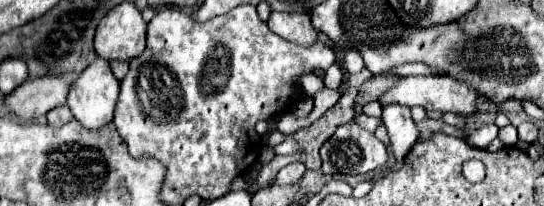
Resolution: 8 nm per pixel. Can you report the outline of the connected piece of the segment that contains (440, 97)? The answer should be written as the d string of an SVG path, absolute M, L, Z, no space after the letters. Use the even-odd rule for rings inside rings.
M402 76L398 78L398 82L384 92L378 102L382 106L386 104L402 104L402 106L422 106L426 110L440 110L440 112L456 112L462 114L466 120L466 126L472 122L474 116L474 106L478 100L478 92L468 90L468 86L464 82L458 82L450 76Z

